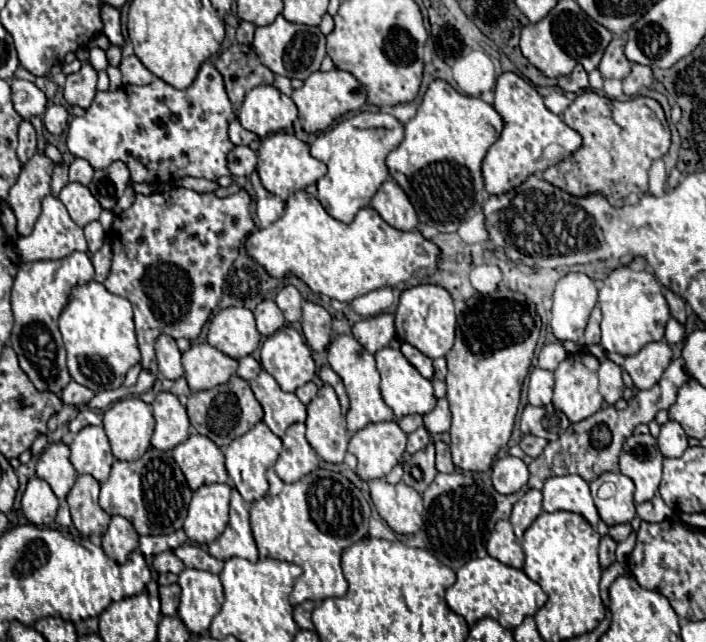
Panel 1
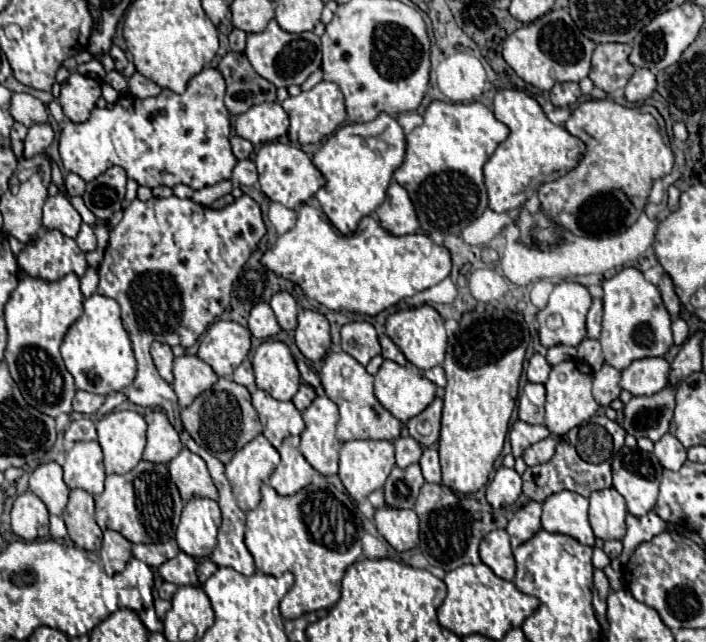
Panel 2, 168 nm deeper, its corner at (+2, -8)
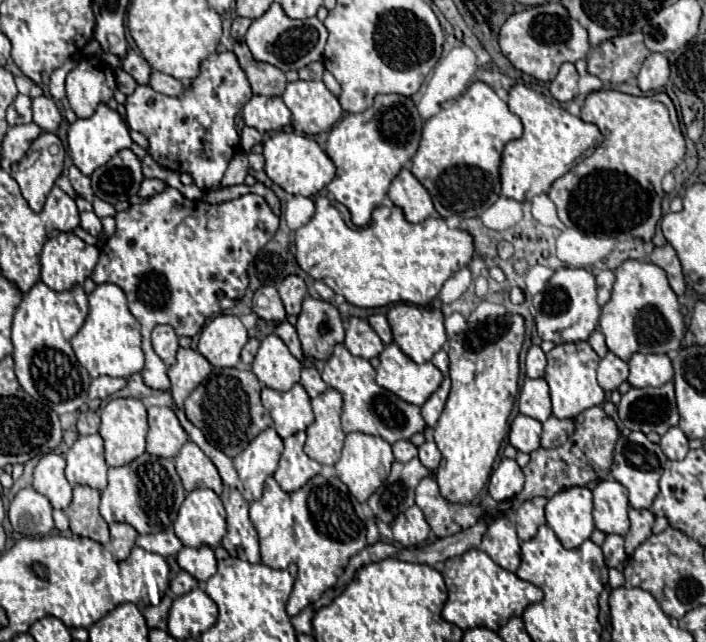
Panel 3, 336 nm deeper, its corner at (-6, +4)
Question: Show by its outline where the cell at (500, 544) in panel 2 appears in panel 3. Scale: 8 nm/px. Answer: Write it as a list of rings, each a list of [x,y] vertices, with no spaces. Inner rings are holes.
[[[511,518],[495,520],[485,532],[479,548],[489,554],[489,558],[509,572],[517,572],[521,564],[521,548]]]

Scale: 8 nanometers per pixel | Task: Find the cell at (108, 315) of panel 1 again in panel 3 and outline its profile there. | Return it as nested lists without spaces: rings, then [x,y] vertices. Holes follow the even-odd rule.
[[[99,284],[89,294],[89,316],[81,330],[73,336],[71,346],[77,360],[89,372],[91,378],[97,376],[119,376],[129,378],[143,368],[143,350],[141,350],[141,326],[127,308],[125,294],[115,284]]]

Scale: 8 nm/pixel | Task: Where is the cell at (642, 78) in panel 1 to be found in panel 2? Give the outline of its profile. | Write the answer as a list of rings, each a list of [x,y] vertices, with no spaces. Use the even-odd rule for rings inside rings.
[[[639,68],[639,70],[635,70],[635,74],[631,76],[631,80],[625,86],[625,98],[629,102],[647,100],[655,92],[655,86],[657,86],[655,74],[651,70]]]

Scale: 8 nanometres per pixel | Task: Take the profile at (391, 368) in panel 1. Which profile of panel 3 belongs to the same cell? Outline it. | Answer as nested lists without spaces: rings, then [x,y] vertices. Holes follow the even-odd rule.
[[[387,344],[379,360],[377,384],[415,406],[421,406],[443,380],[441,372],[431,362],[415,364],[395,344]]]

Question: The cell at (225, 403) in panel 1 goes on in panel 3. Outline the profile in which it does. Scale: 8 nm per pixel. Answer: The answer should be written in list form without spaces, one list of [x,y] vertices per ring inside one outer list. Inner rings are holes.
[[[213,368],[211,374],[185,400],[185,416],[203,432],[211,446],[233,458],[245,450],[259,432],[273,424],[269,412],[261,404],[259,392],[261,382],[253,372],[237,368]]]

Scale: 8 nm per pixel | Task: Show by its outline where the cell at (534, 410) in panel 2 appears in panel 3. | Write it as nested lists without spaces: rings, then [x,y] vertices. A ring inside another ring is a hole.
[[[525,378],[519,392],[519,412],[539,422],[545,422],[551,416],[549,386],[543,378],[537,378],[537,380]]]

